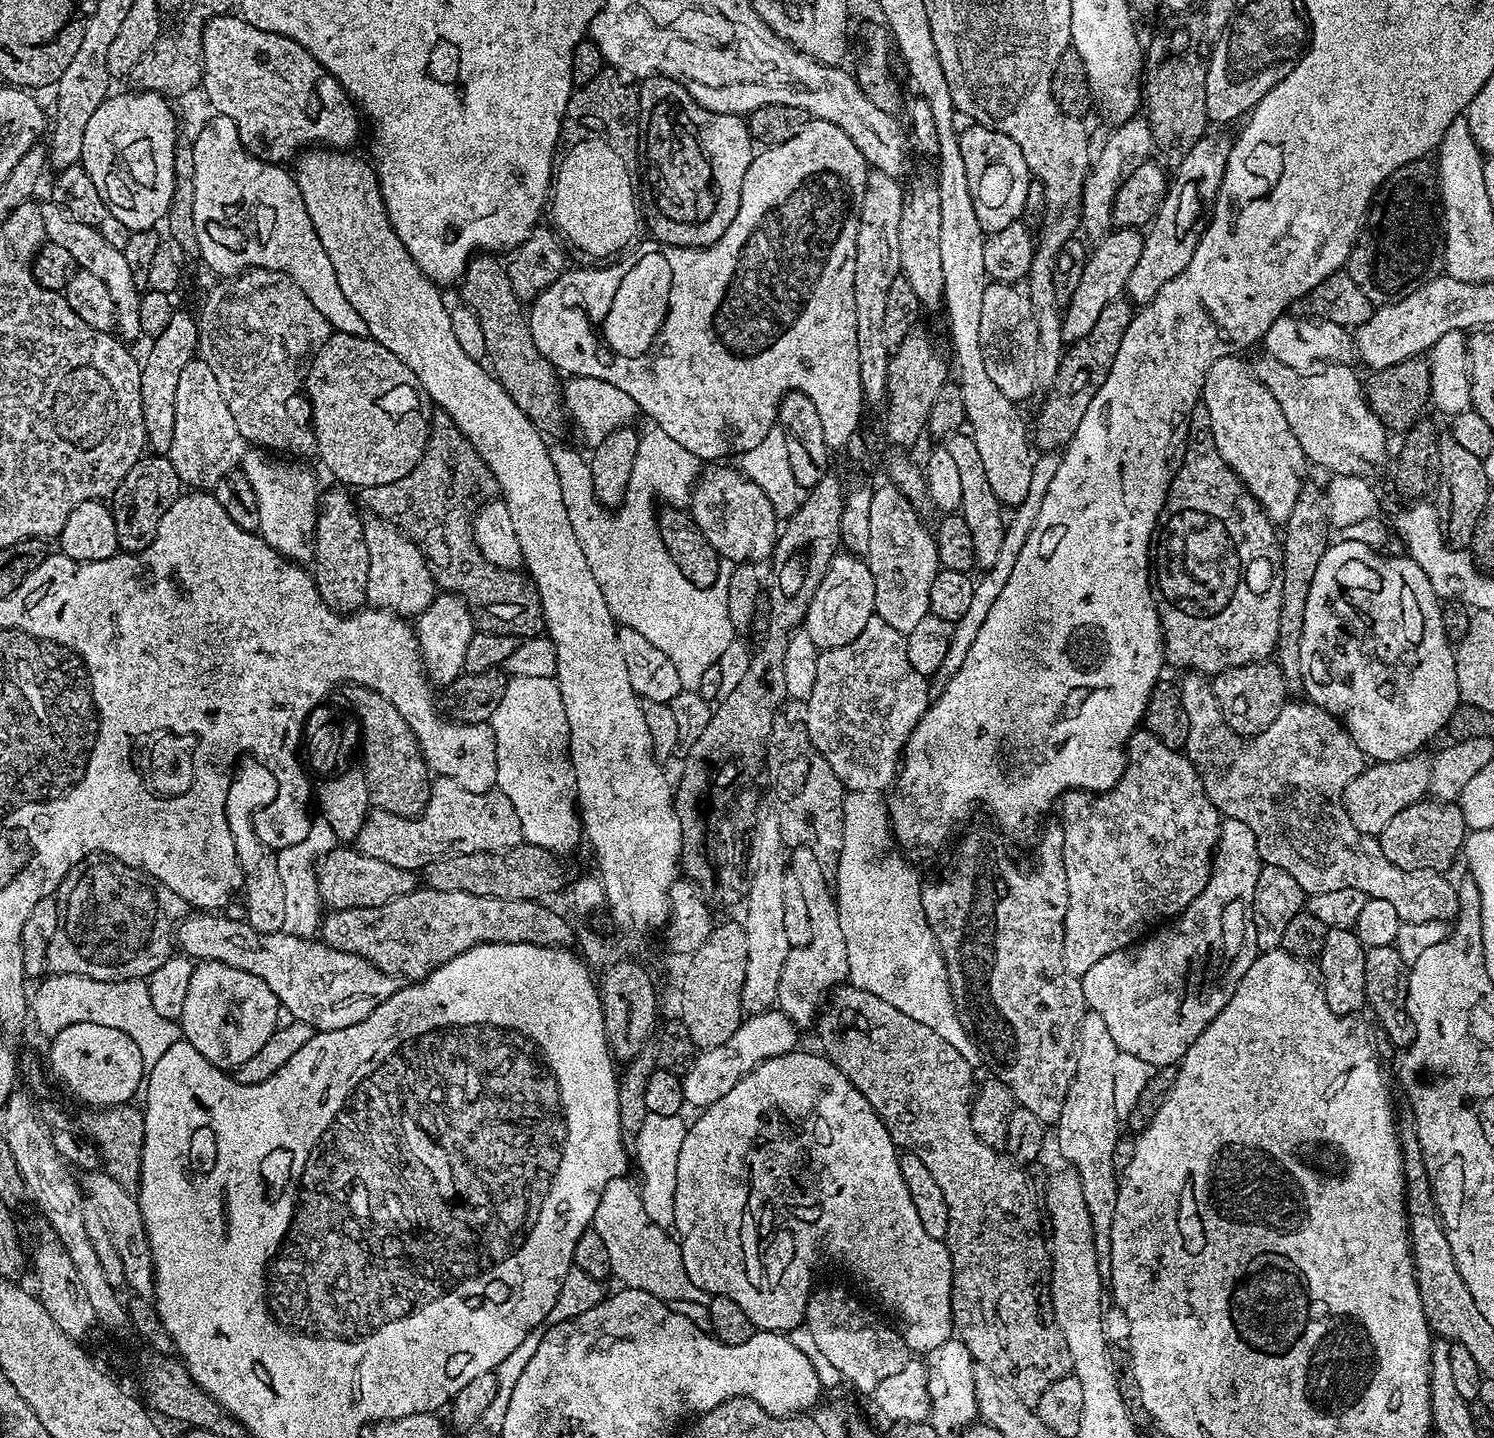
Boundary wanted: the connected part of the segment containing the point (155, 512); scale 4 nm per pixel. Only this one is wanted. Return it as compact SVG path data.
M145 454L141 456L126 478L118 486L118 490L110 498L110 507L114 526L118 530L118 542L125 553L135 554L146 550L150 542L158 534L158 522L162 522L162 514L174 506L174 502L182 495L182 485L174 466L164 454Z

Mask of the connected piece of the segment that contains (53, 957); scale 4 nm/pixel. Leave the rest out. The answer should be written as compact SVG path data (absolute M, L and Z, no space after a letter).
M93 854L79 860L66 874L64 881L60 883L60 890L56 893L54 899L58 909L58 930L54 930L54 938L50 938L50 946L46 950L47 971L49 973L56 972L52 974L60 978L72 976L71 978L101 980L103 984L116 984L119 980L144 980L152 976L154 970L158 970L158 966L162 966L162 962L166 962L174 954L174 937L177 927L180 921L190 912L190 906L187 902L178 894L174 894L174 890L170 890L170 886L158 882L158 878L154 878L140 868L124 864L121 860L114 859L113 856L103 854Z

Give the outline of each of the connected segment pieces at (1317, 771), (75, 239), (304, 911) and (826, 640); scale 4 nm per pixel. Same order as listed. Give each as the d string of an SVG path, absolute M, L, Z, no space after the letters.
M1191 670L1185 671L1181 676L1184 677L1179 677L1178 683L1182 694L1182 706L1186 706L1186 714L1190 714L1190 738L1186 738L1186 746L1183 751L1186 753L1189 762L1196 768L1210 802L1214 802L1214 806L1220 812L1221 817L1231 818L1238 822L1246 822L1246 826L1250 826L1250 830L1254 830L1254 838L1258 842L1258 854L1264 864L1278 866L1282 870L1286 870L1290 874L1290 878L1294 878L1294 882L1298 882L1300 889L1308 896L1322 894L1326 890L1353 888L1354 890L1362 890L1365 897L1386 899L1387 902L1390 902L1395 907L1401 921L1405 924L1417 924L1418 922L1430 922L1431 920L1448 922L1455 917L1458 911L1456 887L1452 885L1451 879L1447 875L1431 872L1430 870L1402 870L1402 866L1394 866L1390 862L1390 858L1386 858L1386 854L1382 854L1382 846L1379 839L1375 836L1362 834L1354 826L1354 822L1350 822L1350 814L1342 803L1344 791L1355 776L1364 772L1366 757L1364 751L1357 746L1352 735L1348 733L1347 728L1335 716L1331 716L1326 709L1320 708L1311 702L1303 702L1304 704L1288 702L1285 703L1284 709L1278 714L1278 718L1274 718L1272 725L1262 734L1257 736L1239 736L1234 730L1230 730L1230 726L1226 726L1226 722L1222 718L1216 695L1212 689L1211 679L1203 672L1193 672Z
M55 202L47 203L40 204L42 222L46 226L47 239L58 242L58 246L70 250L73 261L83 271L90 274L98 274L98 278L102 278L102 282L106 282L106 290L110 290L110 298L113 299L114 306L116 307L115 331L125 341L141 339L142 333L140 331L138 310L140 309L142 292L134 284L129 262L126 262L124 257L124 250L110 246L110 242L106 242L106 238L102 238L102 234L98 234L98 230L86 226L86 222L78 222L61 204Z
M318 816L313 819L310 830L302 842L284 847L275 853L278 878L282 882L283 890L283 926L281 931L300 939L313 939L319 933L322 923L322 905L320 893L317 890L315 865L321 857L332 852L338 843L339 840L334 834L334 830L331 829L330 822L326 822L324 817Z
M837 554L830 562L829 572L822 579L818 592L814 594L802 628L810 634L817 649L846 646L846 642L854 642L854 638L862 634L875 611L874 578L867 563L859 556Z

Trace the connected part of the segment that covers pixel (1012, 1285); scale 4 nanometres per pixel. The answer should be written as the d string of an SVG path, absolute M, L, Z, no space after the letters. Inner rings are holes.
M850 982L837 987L831 993L826 1007L819 1013L818 1019L815 1021L815 1028L817 1034L820 1035L820 1044L824 1047L821 1048L823 1055L827 1056L838 1070L842 1070L842 1074L846 1074L848 1081L867 1098L872 1109L880 1115L880 1120L886 1126L886 1130L897 1149L918 1154L918 1158L922 1158L922 1163L930 1169L930 1174L938 1182L938 1186L942 1186L942 1195L946 1198L946 1210L950 1210L950 1226L948 1227L946 1243L952 1263L952 1326L955 1335L966 1346L966 1350L970 1350L972 1359L976 1361L977 1365L991 1368L998 1378L1002 1378L1007 1386L1010 1386L1018 1394L1018 1398L1022 1398L1026 1404L1034 1406L1038 1402L1038 1398L1042 1398L1042 1394L1046 1394L1048 1387L1054 1386L1054 1382L1058 1382L1058 1378L1067 1376L1072 1372L1070 1346L1066 1346L1066 1338L1062 1338L1062 1330L1058 1330L1058 1322L1054 1314L1051 1285L1052 1254L1049 1241L1046 1239L1045 1229L1044 1232L1040 1229L1042 1208L1038 1203L1038 1196L1032 1193L1032 1188L1028 1185L1028 1176L1024 1173L1027 1171L1004 1152L996 1152L990 1146L986 1146L986 1142L982 1142L982 1138L978 1138L978 1134L974 1134L974 1126L970 1126L972 1097L974 1095L973 1065L968 1064L966 1058L962 1058L962 1054L958 1054L958 1050L954 1050L954 1046L950 1046L950 1042L946 1042L946 1038L938 1038L938 1034L934 1034L934 1030L930 1030L930 1026L922 1026L922 1022L914 1022L914 1018L910 1018L910 1014L902 1014L902 1010L898 1010L898 1006L890 1006L890 1002L882 1002L882 998L878 998L878 994L870 994L866 990L855 988Z

